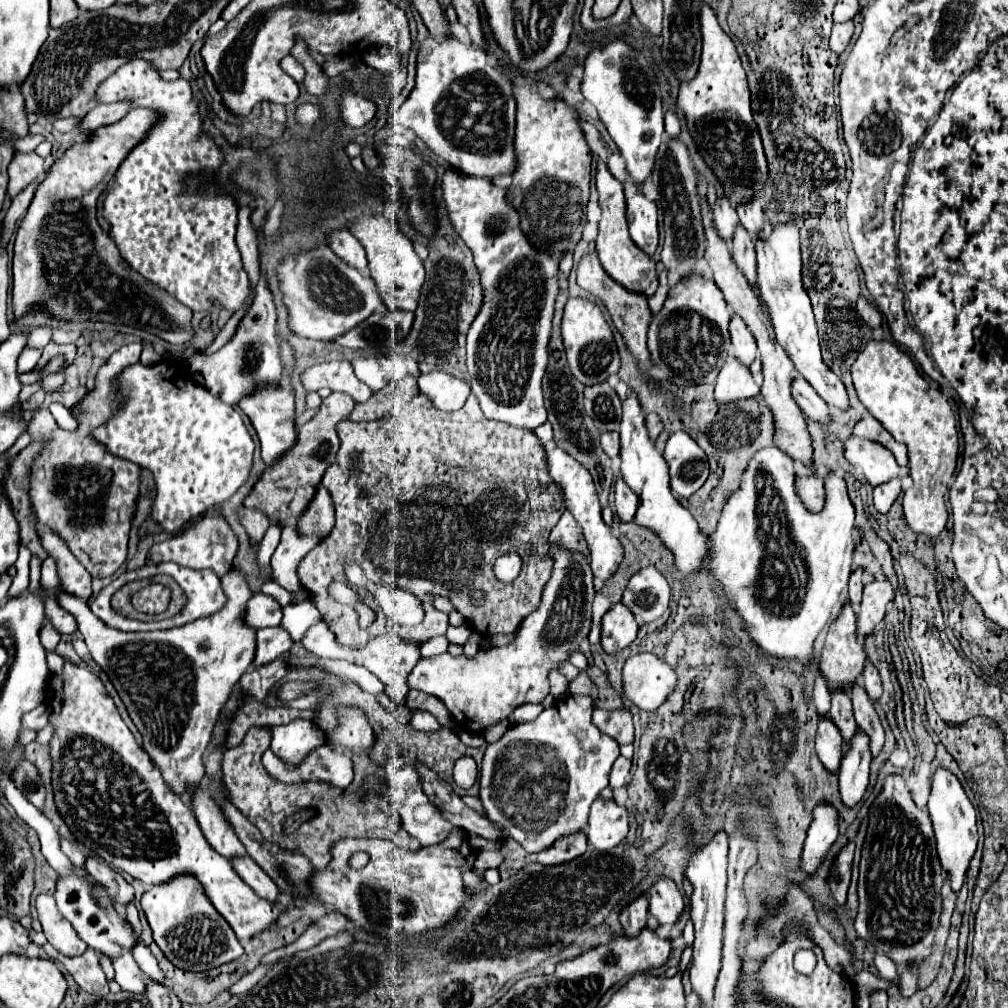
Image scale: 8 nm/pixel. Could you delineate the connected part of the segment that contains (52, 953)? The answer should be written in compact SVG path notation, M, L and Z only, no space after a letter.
M44 944L44 952L48 954L48 958L62 962L82 990L96 996L108 994L108 980L98 964L98 956L94 948L86 948L86 952L80 956L64 956L58 950L54 950L50 944Z

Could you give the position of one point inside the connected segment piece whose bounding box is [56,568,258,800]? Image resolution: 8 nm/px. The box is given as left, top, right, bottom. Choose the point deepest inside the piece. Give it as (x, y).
(174, 682)

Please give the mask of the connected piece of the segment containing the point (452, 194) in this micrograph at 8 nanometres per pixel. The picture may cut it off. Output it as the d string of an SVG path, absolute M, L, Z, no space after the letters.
M448 170L444 174L442 190L446 208L450 212L450 220L460 238L472 250L484 288L484 306L468 330L468 344L466 344L472 394L476 394L484 416L534 432L536 426L546 422L542 376L548 364L546 344L550 340L554 298L558 294L558 262L550 254L532 248L532 244L518 226L520 224L518 212L506 200L506 190L494 186L488 180L464 176L454 170Z

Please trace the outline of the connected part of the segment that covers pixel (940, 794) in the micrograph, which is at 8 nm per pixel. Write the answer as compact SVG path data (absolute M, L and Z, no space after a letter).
M942 766L936 770L934 780L932 780L932 792L930 792L930 800L928 800L928 814L930 814L932 824L934 824L938 858L942 862L942 868L948 872L948 876L952 880L952 890L958 892L962 882L964 882L968 862L974 856L976 844L978 844L976 810L974 810L972 802L968 800L960 780L950 770L946 770Z

